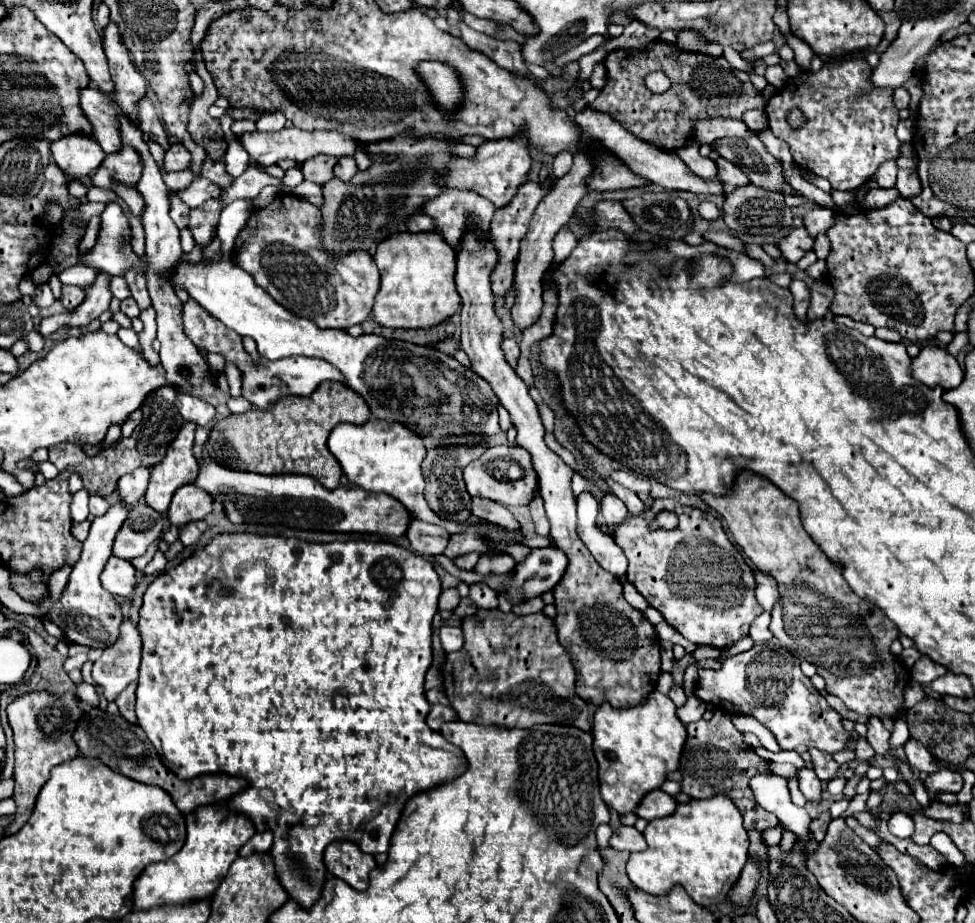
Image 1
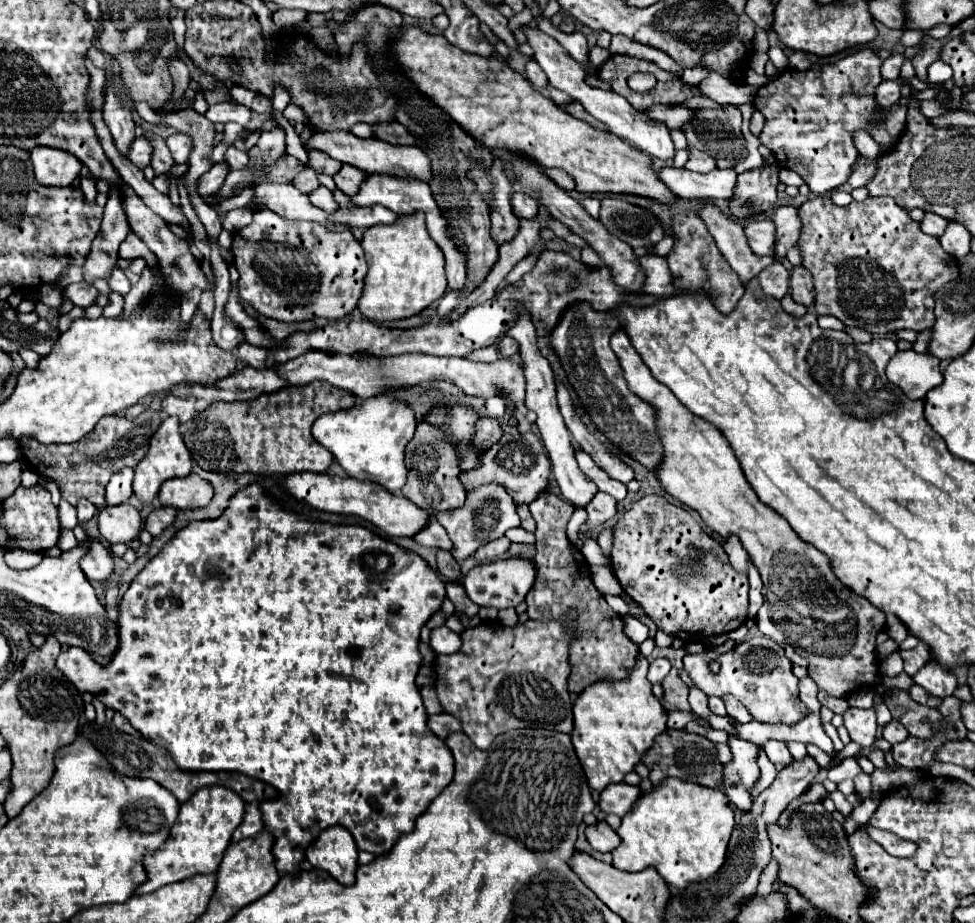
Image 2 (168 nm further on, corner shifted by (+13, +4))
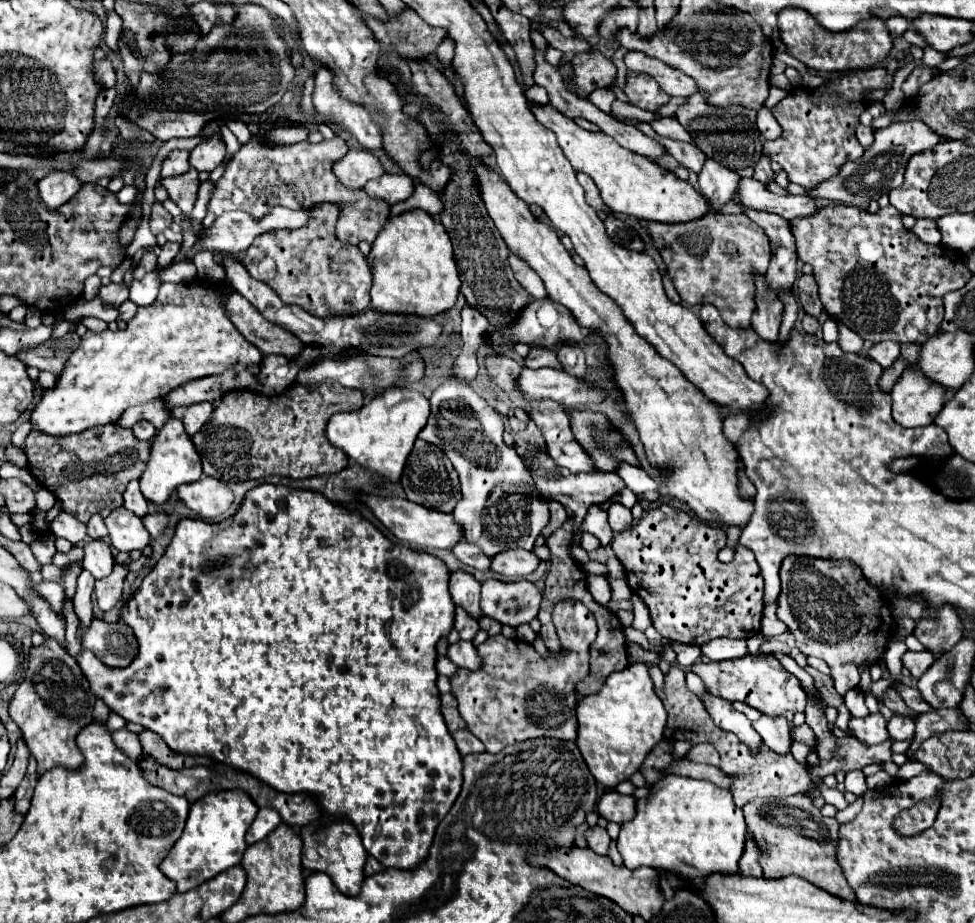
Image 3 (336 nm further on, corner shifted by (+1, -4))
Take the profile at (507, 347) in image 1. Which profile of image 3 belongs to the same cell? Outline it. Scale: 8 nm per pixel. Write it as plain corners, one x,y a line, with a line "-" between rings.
532,347
528,357
524,357
524,365
530,369
540,369
540,367
562,369
556,359
556,353
552,349
542,349
542,347

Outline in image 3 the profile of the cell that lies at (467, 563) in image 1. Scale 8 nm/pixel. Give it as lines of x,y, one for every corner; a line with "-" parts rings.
466,303
462,307
462,325
460,325
462,351
460,351
458,359
454,361
454,367
452,367
454,379
442,383
432,393
432,397
430,397
432,413
428,417
426,427
420,431
418,437
422,441
426,441
426,443
432,443
432,445
440,447
448,455
448,459
452,461
454,469
460,475
462,501
458,501
452,517
462,529
462,539
466,543
478,545
488,557
494,557
500,551
514,549
514,547
532,549
538,533
546,527
550,513
548,513
548,503
542,503
538,499
538,491
534,487
534,481
532,481
530,473
526,471
526,467
524,467
522,459
518,457
518,453
514,449
508,449
504,445
504,441
502,441
502,431
504,431
502,415
492,407
492,403
488,403
484,397
480,397
470,387
470,383
472,383
472,379
476,377
476,371
478,371
476,353
484,345
484,333
486,331
490,331
488,319
480,311
476,311
476,307
470,307
470,303

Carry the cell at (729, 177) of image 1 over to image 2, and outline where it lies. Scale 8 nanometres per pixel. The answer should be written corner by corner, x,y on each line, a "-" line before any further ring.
688,149
690,157
688,161
684,163
684,169
688,171
696,171
696,173
710,173
712,169
716,169
716,163
710,155
706,155
704,151
698,151
698,149

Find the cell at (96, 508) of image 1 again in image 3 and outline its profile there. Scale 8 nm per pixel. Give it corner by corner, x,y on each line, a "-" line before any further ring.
92,515
90,517
90,521
88,521
88,535
92,539
104,539
108,535
106,525
104,525
104,519
100,515

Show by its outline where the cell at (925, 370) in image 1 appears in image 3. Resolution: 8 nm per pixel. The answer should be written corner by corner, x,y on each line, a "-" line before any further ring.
918,365
904,369
892,387
892,417
902,427
924,427
934,423
946,403
946,391
938,383
930,383
918,371

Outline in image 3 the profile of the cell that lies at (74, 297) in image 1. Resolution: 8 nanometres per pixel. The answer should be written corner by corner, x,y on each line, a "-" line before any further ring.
110,283
108,287
100,287
98,297
102,299
104,305
118,309
126,299
128,299
128,287
124,283

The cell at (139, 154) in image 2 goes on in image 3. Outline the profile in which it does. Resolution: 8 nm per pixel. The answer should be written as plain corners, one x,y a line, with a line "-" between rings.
172,151
164,161
162,161
162,171
160,177
174,177
184,171
188,171
188,151

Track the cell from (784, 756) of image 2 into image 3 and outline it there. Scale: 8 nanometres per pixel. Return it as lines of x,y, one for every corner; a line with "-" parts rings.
762,715
752,725
758,731
758,735
764,739
764,743
768,747
772,747
772,751
786,753
786,751
792,749
790,725
784,717
766,717
766,715

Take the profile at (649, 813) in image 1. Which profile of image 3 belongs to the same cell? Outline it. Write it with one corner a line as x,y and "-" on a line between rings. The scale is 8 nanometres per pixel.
606,791
598,801
598,813
608,821
618,825
632,821
636,815
636,799
632,795
620,795
616,791

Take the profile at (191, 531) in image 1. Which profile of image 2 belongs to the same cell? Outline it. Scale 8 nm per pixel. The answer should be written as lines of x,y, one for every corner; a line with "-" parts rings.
158,507
144,519
144,529
152,537
156,537
174,521
174,517
176,517
176,509
174,507

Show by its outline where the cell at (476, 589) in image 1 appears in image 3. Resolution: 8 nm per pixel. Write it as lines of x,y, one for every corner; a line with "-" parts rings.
456,607
456,623
454,627
458,629
460,633
460,639
466,639
466,641
472,641
474,635
478,633
478,619
474,619
472,615
466,615
466,611
462,611
462,607

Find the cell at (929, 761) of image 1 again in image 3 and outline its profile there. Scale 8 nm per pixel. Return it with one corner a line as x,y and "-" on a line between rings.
894,715
888,723
888,733
894,741
910,741
914,739
914,721
910,717

